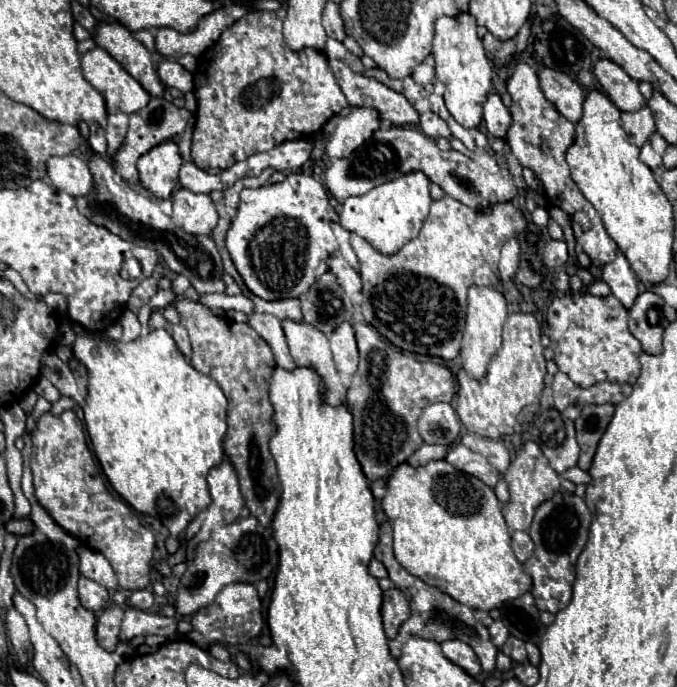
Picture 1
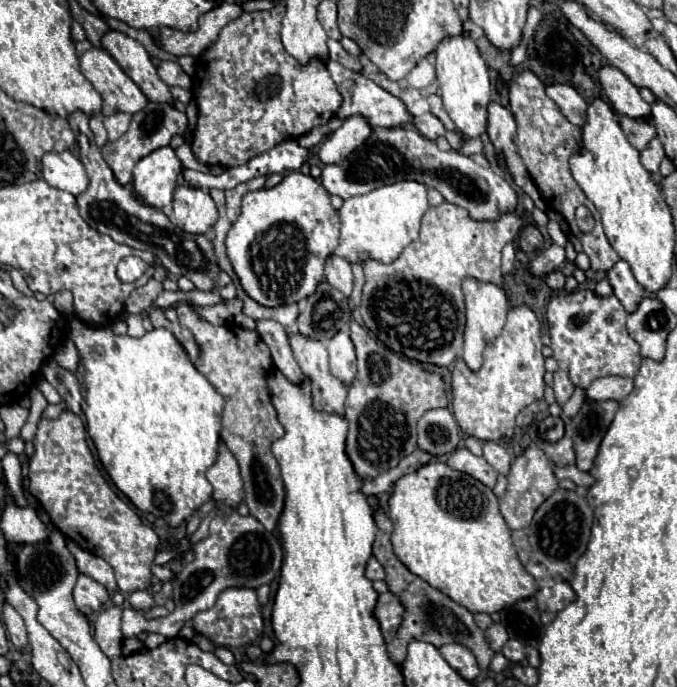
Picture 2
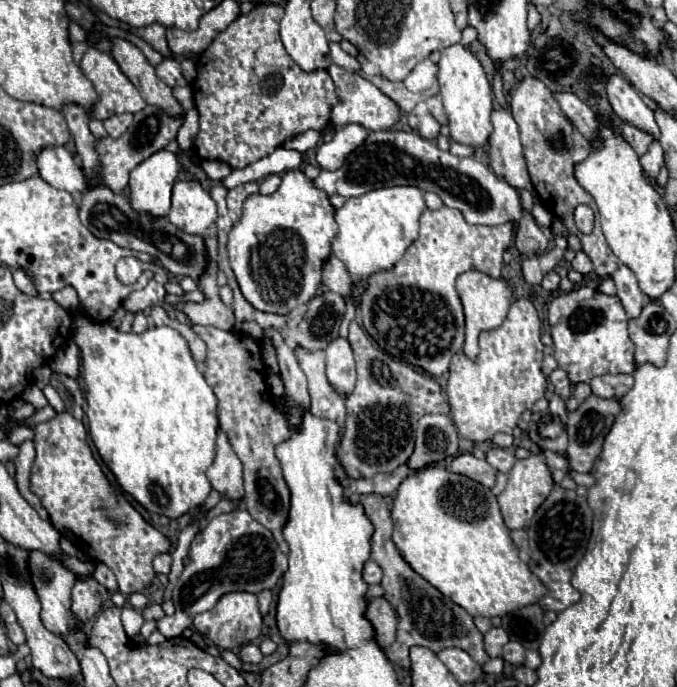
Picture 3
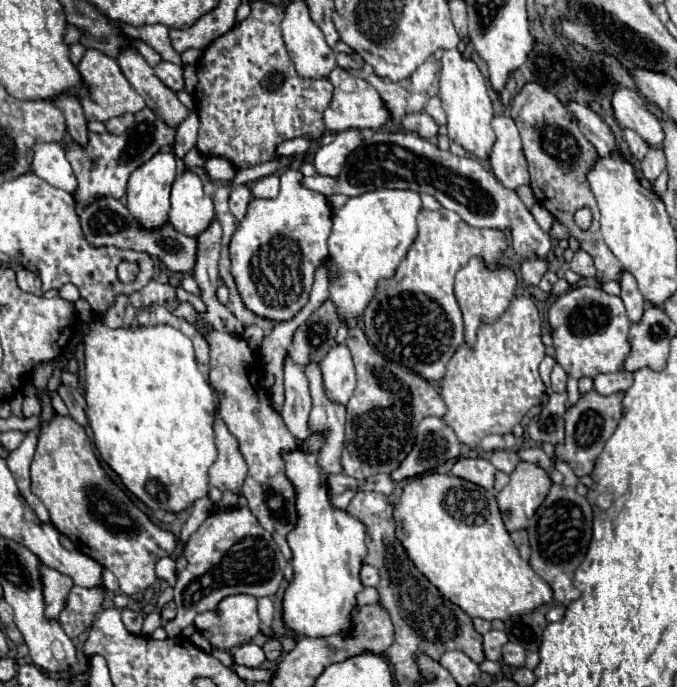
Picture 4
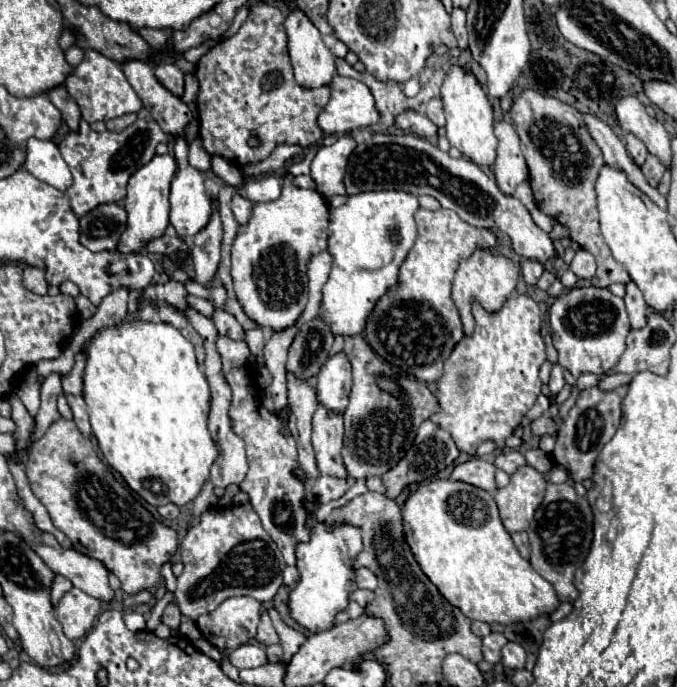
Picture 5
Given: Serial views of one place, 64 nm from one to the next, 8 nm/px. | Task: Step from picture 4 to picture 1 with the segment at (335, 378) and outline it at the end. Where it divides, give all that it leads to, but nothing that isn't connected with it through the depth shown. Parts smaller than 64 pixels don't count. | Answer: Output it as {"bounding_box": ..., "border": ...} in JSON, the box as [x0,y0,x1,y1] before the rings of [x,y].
{"bounding_box":[330,322,358,374],"border":[[[342,322],[330,334],[330,348],[332,348],[332,356],[338,372],[354,374],[358,368],[358,346],[356,346],[356,338],[350,322]]]}

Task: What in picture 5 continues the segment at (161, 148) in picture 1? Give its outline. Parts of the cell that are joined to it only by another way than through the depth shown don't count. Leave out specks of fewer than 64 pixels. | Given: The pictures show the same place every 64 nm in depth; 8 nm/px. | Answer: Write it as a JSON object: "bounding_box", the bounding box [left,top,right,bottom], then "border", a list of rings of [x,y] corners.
{"bounding_box":[118,154,176,252],"border":[[[162,154],[162,156],[154,156],[148,164],[144,164],[142,168],[138,168],[128,182],[128,194],[124,198],[124,208],[128,212],[128,228],[120,238],[118,250],[120,252],[140,252],[142,246],[164,234],[166,226],[168,226],[168,212],[170,212],[170,202],[168,202],[168,194],[170,194],[170,182],[176,174],[176,160],[170,154]]]}

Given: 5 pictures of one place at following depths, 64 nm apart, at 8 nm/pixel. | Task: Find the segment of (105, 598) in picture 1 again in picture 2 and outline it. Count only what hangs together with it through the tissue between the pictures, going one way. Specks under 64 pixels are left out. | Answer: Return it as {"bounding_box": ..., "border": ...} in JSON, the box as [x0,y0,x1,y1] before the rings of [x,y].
{"bounding_box":[74,574,110,616],"border":[[[80,574],[78,582],[76,582],[76,588],[74,588],[74,602],[76,602],[80,612],[84,612],[86,616],[92,616],[108,600],[110,600],[108,590],[102,584],[98,584],[96,580]]]}

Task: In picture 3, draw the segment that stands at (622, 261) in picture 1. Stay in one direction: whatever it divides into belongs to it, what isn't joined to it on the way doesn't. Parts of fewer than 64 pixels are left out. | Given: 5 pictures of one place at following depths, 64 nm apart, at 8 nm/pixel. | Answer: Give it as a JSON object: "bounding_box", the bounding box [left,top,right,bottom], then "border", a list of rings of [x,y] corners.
{"bounding_box":[612,266,644,318],"border":[[[620,266],[614,274],[612,280],[618,288],[618,298],[624,304],[624,310],[630,318],[636,318],[644,306],[644,292],[640,292],[640,286],[636,282],[636,276],[632,276],[632,270],[628,266]]]}

